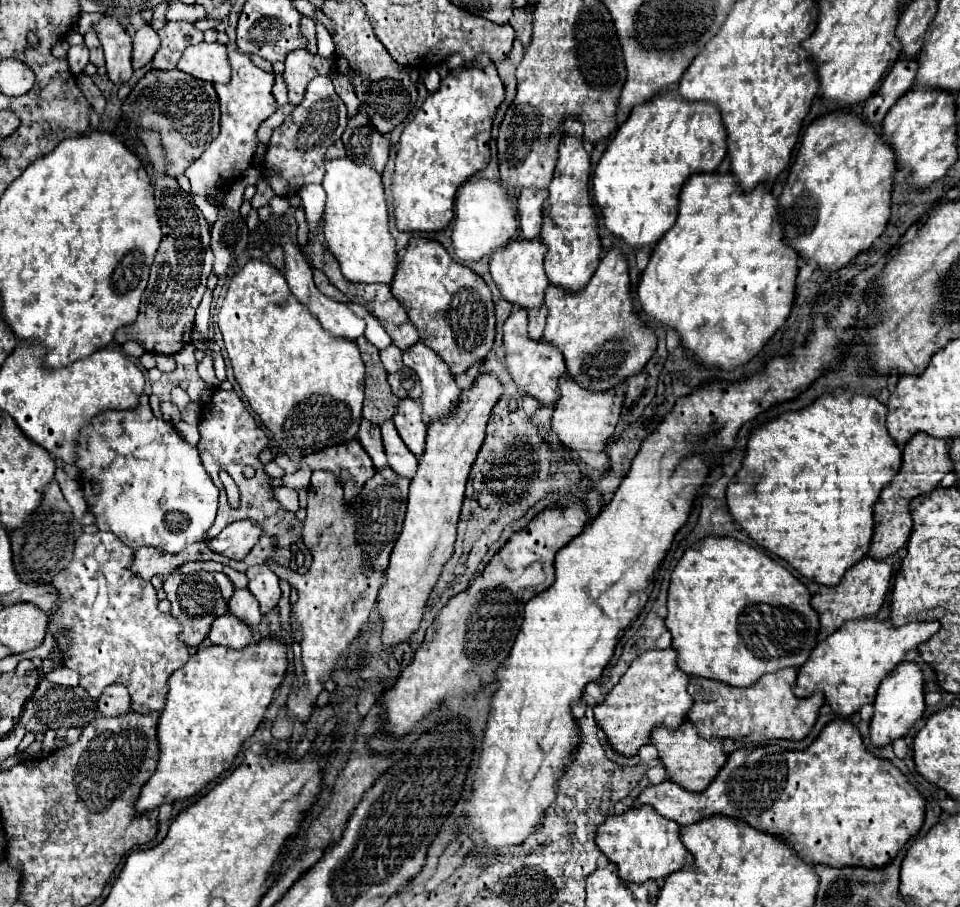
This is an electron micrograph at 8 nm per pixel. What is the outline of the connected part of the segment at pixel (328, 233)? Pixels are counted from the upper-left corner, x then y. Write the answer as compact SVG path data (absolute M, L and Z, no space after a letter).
M350 159L326 161L322 187L328 195L324 209L326 249L336 257L342 275L352 283L390 283L396 269L396 243L388 229L388 209L380 173Z

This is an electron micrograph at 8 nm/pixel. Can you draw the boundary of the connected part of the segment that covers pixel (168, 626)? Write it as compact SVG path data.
M96 531L92 535L82 533L74 545L74 559L52 581L60 591L60 609L56 613L56 619L52 621L52 633L58 629L68 631L72 645L66 651L64 665L80 673L80 685L92 695L92 699L98 699L108 685L122 683L130 691L132 711L152 713L164 707L168 677L176 669L180 669L190 655L188 647L184 647L184 643L180 643L178 639L180 623L176 623L170 613L158 611L156 589L152 587L152 583L132 575L132 571L128 569L130 559L132 549L116 539L116 535L108 531Z

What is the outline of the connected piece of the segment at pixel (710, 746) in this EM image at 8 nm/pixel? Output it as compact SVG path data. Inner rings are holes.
M684 721L676 731L656 727L652 731L650 743L656 745L658 755L670 775L670 781L676 781L678 785L690 791L704 791L726 763L726 753L722 751L722 739L700 737L698 729L690 721Z

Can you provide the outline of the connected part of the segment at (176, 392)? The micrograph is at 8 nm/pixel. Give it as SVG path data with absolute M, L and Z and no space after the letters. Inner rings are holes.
M174 387L174 389L172 389L172 393L170 393L170 401L178 407L178 411L184 411L186 405L190 403L188 393L186 393L184 389L180 389L180 387Z

